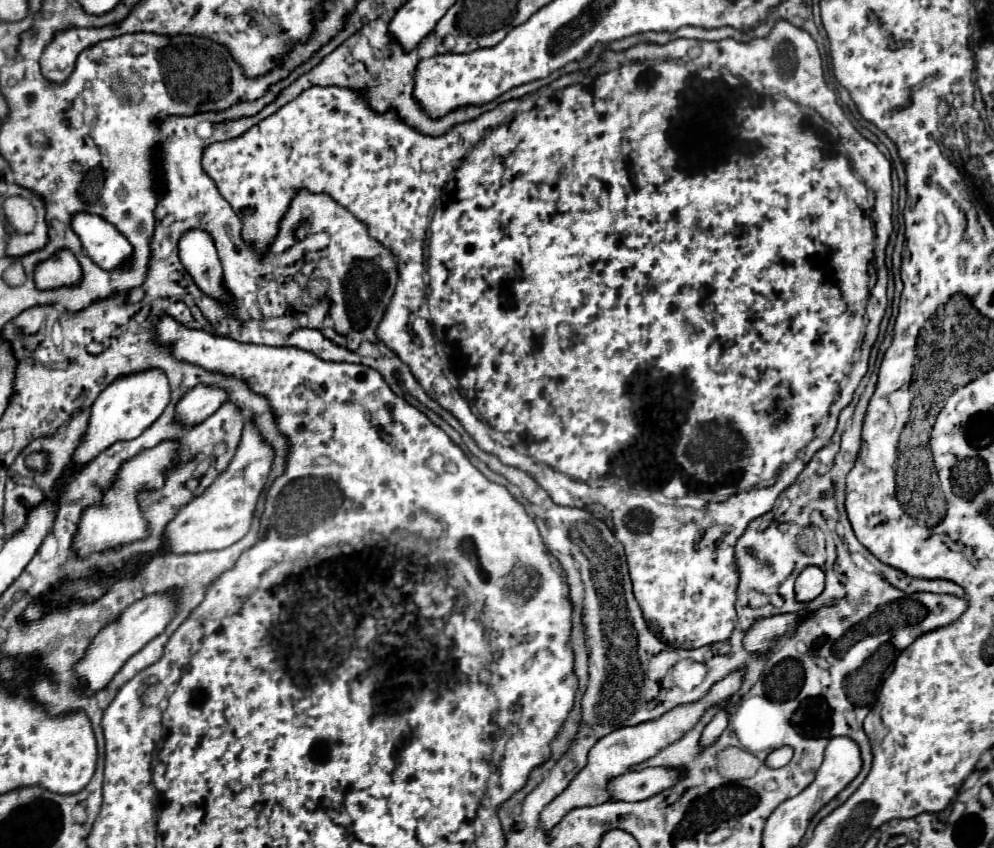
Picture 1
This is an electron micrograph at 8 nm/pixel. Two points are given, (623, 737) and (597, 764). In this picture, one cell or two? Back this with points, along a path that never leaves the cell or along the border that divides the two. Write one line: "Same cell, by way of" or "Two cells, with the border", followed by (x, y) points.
Same cell, by way of (609, 741)

